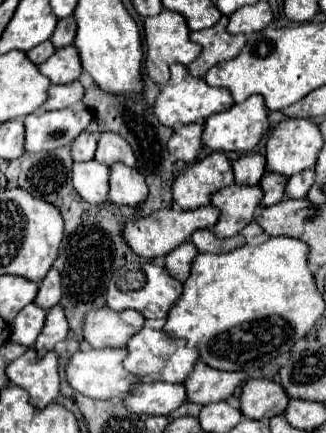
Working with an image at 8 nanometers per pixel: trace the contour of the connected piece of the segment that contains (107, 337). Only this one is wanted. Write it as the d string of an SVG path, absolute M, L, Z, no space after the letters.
M107 306L95 308L85 316L85 340L93 348L125 348L135 332L143 328L143 314L137 310L115 312Z

